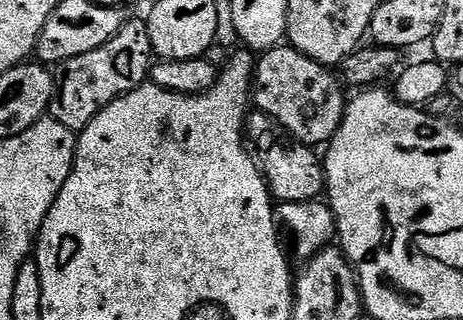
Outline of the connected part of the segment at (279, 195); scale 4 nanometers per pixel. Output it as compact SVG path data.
M258 112L248 113L245 138L252 151L259 150L259 170L263 173L267 189L276 203L314 202L324 193L325 179L320 155L315 155L316 151L312 147L294 141L275 119Z

